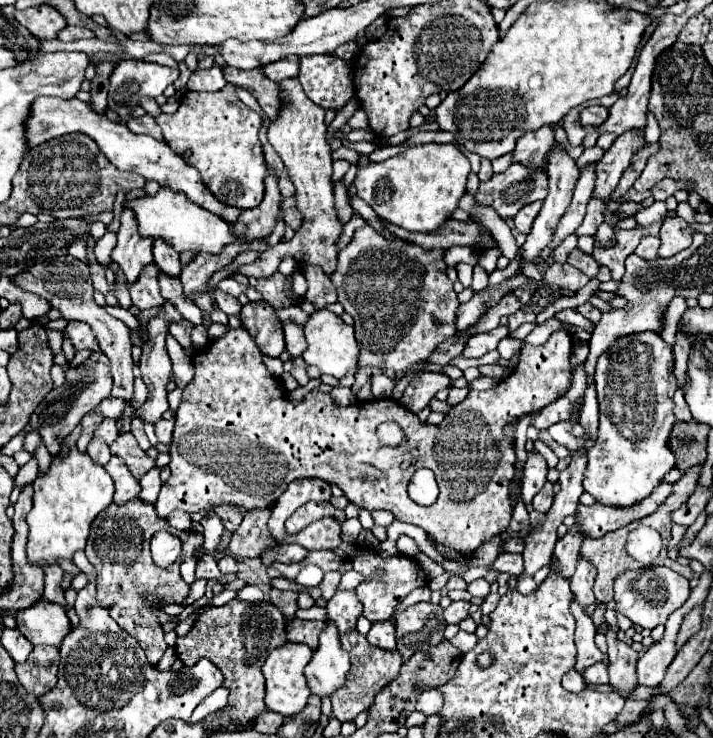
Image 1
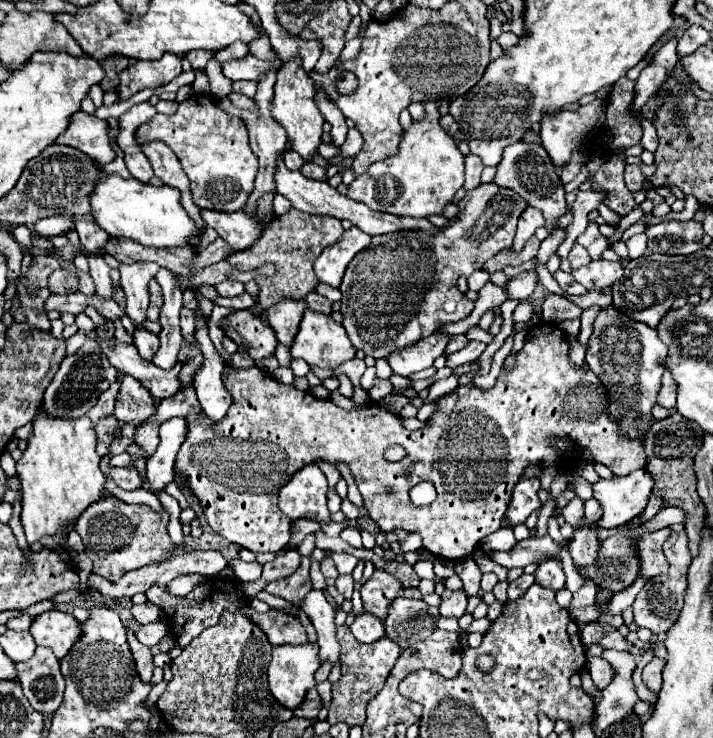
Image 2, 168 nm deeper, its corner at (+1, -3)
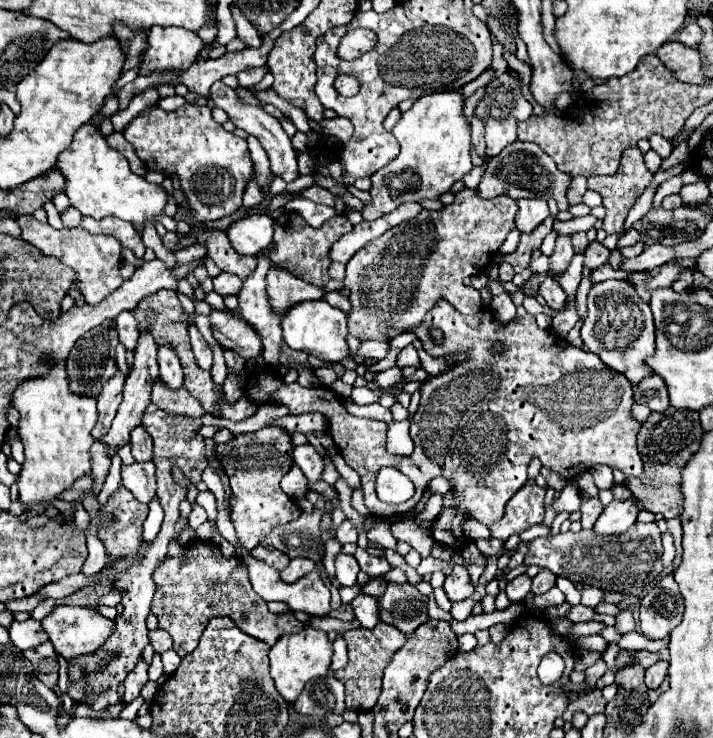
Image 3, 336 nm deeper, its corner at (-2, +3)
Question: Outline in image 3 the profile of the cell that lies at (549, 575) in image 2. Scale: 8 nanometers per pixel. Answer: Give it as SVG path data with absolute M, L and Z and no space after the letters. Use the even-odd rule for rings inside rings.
M540 570L534 578L532 578L532 592L534 594L544 594L548 592L552 586L556 584L556 576L550 570Z

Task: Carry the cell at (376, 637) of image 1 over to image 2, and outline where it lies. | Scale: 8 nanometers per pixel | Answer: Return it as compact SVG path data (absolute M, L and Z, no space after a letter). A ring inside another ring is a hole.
M369 612L355 616L355 622L351 624L351 632L359 642L365 642L365 644L371 644L373 640L379 640L381 636L385 636L383 622Z

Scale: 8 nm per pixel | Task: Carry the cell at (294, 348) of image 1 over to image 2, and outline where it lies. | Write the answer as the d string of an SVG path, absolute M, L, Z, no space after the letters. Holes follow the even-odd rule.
M285 298L285 300L279 300L277 304L273 304L265 312L269 326L275 330L275 336L281 344L285 344L285 346L293 344L293 336L297 334L297 328L299 328L305 308L307 308L305 300Z

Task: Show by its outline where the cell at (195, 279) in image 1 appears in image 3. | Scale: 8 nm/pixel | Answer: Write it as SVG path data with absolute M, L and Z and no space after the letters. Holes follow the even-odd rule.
M286 212L274 220L274 240L272 240L274 249L268 254L268 260L272 266L284 268L284 270L296 274L296 278L300 278L304 282L310 282L314 286L326 286L330 282L328 250L342 234L346 234L350 230L352 230L352 224L344 214L338 214L330 220L326 220L320 228L312 228L298 212Z

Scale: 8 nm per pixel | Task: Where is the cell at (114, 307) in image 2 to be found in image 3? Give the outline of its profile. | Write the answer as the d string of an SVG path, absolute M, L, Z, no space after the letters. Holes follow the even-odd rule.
M124 310L122 316L118 316L118 322L122 324L122 332L120 342L124 344L126 350L134 350L136 348L136 340L138 340L138 326L136 326L136 318L134 318L134 310Z

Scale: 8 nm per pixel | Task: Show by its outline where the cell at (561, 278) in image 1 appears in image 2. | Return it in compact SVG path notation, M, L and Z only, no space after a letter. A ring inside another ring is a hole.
M589 262L587 266L581 266L579 270L573 270L573 278L583 284L587 290L599 290L615 284L623 278L623 266L619 262Z

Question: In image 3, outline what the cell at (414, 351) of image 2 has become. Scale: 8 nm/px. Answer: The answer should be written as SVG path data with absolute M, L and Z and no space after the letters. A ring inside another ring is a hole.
M372 340L372 342L362 342L358 354L366 356L366 358L386 358L386 354L390 352L390 342L378 342L378 340Z

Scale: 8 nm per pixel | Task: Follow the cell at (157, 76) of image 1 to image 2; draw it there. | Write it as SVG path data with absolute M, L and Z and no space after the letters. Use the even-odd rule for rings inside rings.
M165 54L159 60L141 60L131 64L127 70L121 72L121 82L117 86L117 94L121 100L145 90L145 88L159 88L169 84L175 76L179 76L181 58L173 54Z

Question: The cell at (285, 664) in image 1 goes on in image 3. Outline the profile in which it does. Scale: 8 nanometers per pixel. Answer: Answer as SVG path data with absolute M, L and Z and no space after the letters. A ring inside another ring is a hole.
M306 626L300 634L286 634L282 636L272 648L270 648L270 674L276 682L278 692L288 700L294 702L300 692L304 690L304 684L316 676L326 676L328 666L332 662L332 644L328 642L326 632L314 630Z

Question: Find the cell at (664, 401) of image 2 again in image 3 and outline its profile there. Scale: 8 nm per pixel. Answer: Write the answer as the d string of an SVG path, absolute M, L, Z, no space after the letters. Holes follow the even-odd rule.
M654 374L646 382L640 382L634 388L634 402L646 404L654 412L662 412L664 408L668 408L670 398L668 398L668 388L664 386L664 380L658 374Z

